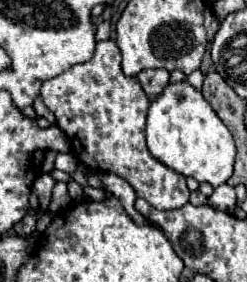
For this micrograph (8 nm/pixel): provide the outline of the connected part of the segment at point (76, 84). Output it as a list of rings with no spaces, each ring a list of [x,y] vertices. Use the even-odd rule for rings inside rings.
[[[102,41],[96,45],[96,51],[92,55],[90,61],[74,65],[70,69],[66,69],[64,73],[56,75],[54,79],[48,79],[42,89],[40,95],[44,99],[44,105],[56,115],[56,123],[58,127],[68,135],[70,139],[70,149],[74,153],[74,157],[84,163],[88,169],[96,171],[96,173],[116,173],[118,177],[126,179],[138,197],[146,199],[152,207],[162,209],[162,211],[170,211],[170,209],[180,209],[182,205],[188,203],[188,187],[186,187],[186,177],[176,173],[174,169],[158,163],[146,147],[146,139],[144,139],[144,127],[146,127],[146,111],[148,111],[148,97],[144,95],[140,83],[136,81],[136,77],[126,77],[120,69],[120,49],[116,47],[114,41]]]

